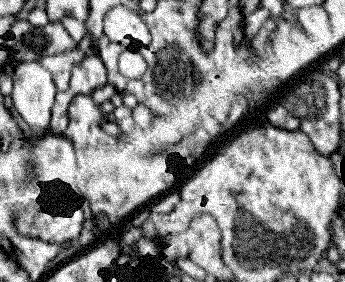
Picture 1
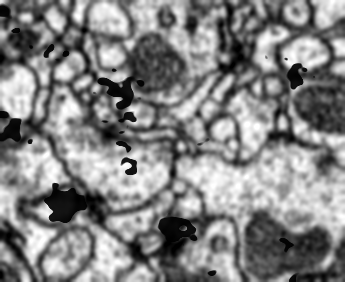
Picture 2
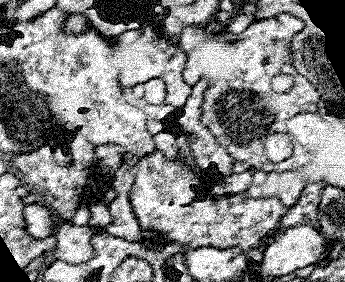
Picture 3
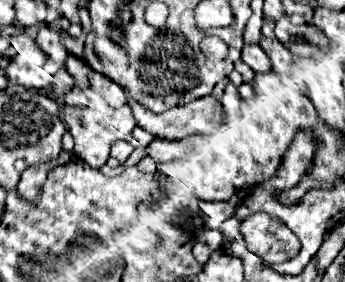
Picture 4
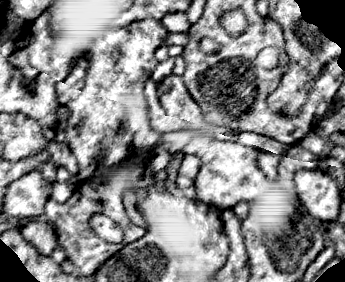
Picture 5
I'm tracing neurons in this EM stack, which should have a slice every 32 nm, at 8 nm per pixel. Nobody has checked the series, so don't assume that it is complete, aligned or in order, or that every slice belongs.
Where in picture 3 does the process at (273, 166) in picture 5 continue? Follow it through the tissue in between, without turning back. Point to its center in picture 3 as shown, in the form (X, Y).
(172, 27)

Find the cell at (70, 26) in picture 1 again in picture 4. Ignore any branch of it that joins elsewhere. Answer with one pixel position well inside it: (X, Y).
(273, 8)

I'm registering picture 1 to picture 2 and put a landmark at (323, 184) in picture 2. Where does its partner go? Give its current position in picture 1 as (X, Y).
(302, 175)

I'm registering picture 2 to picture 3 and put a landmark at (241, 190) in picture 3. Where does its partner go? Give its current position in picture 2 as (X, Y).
(94, 108)

